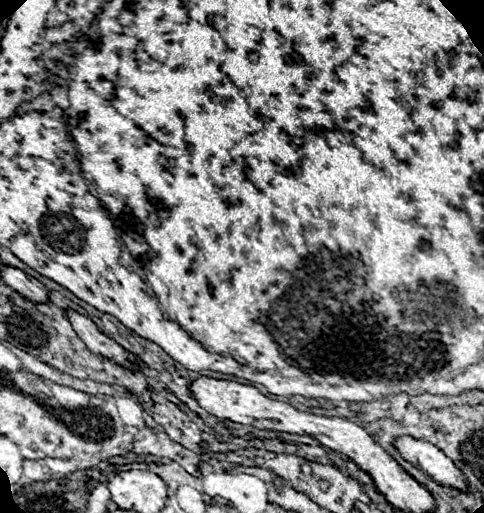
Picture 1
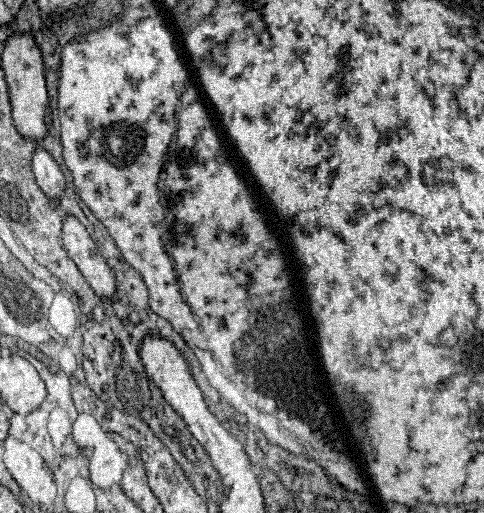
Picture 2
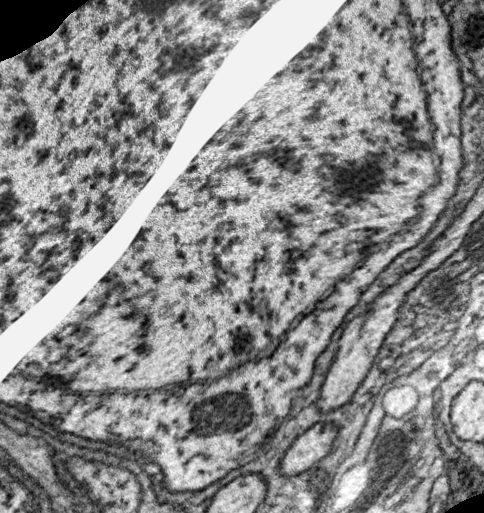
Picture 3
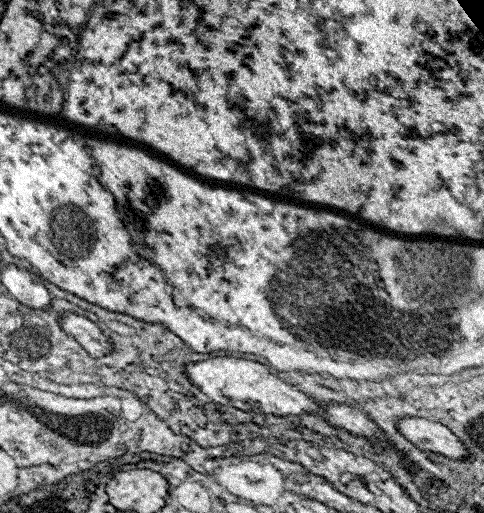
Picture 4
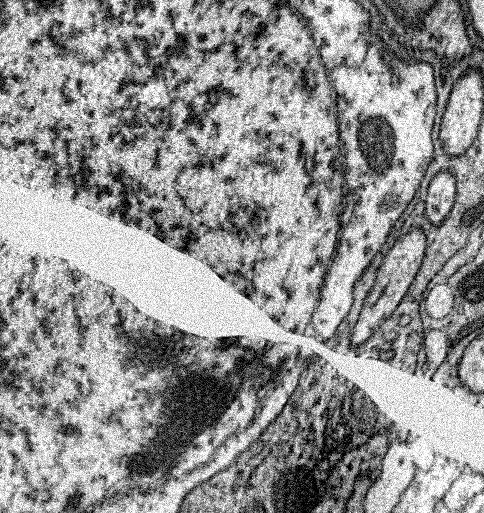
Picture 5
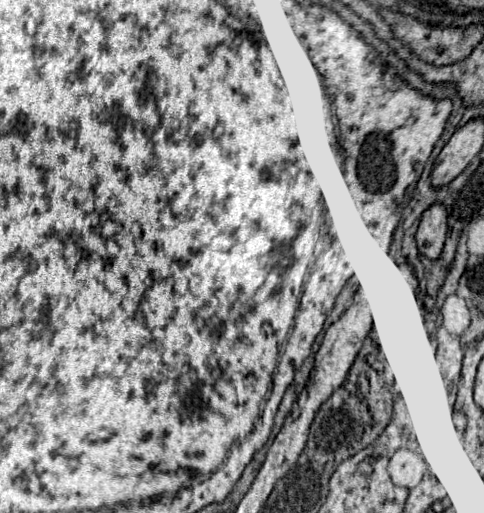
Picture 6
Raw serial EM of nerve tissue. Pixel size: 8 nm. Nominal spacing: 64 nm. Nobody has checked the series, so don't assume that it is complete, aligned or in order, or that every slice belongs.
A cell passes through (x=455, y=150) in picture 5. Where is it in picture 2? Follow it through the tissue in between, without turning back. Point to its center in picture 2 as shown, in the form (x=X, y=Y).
(x=22, y=61)

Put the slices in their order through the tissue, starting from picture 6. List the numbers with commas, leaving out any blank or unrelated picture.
6, 3, 5, 2, 1, 4

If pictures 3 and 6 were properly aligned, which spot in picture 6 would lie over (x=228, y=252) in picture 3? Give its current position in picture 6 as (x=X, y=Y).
(x=216, y=252)

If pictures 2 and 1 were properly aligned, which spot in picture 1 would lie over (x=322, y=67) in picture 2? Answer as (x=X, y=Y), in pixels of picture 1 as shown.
(x=206, y=48)

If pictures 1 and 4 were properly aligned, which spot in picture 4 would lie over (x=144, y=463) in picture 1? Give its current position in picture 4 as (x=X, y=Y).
(x=143, y=463)

